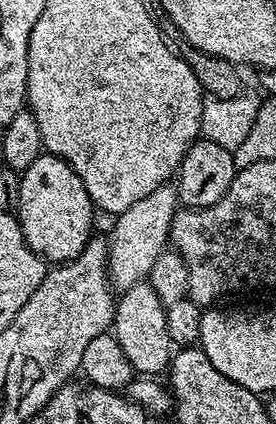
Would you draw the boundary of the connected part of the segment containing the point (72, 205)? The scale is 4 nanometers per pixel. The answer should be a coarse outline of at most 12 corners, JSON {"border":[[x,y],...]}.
{"border":[[62,158],[21,171],[26,246],[70,262],[92,237],[95,204]]}

